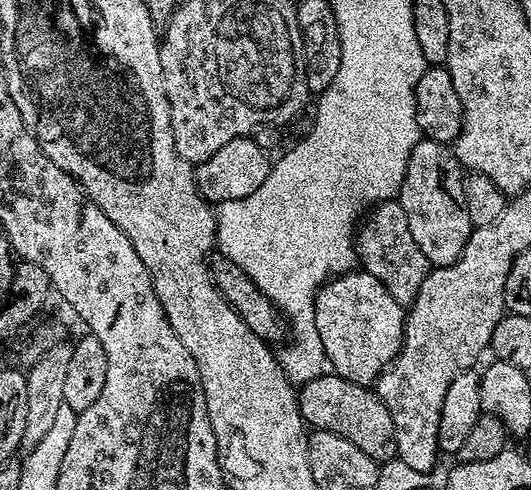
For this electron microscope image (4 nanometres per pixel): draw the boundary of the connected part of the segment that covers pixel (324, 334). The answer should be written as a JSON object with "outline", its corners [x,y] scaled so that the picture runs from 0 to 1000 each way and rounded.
{"outline":[[[670,547],[659,559],[640,559],[638,565],[625,567],[593,600],[593,659],[621,753],[665,784],[699,788],[712,782],[714,765],[742,739],[759,706],[763,629],[748,620],[740,604],[733,604],[733,588],[725,588],[725,580],[710,571],[710,563]]]}

